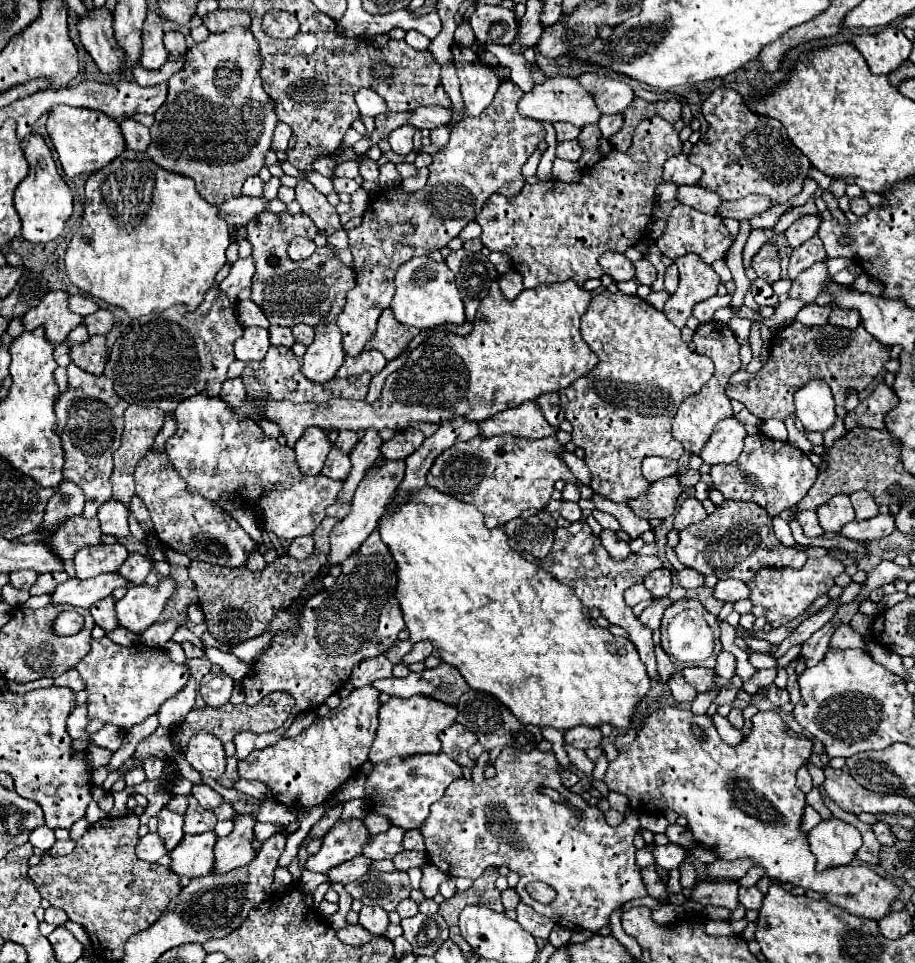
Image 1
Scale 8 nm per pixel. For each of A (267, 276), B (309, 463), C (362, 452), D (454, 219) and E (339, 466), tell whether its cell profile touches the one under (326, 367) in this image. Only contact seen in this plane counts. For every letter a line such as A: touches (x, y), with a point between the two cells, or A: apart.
A: touches (324, 319)
B: apart
C: apart
D: touches (342, 337)
E: apart

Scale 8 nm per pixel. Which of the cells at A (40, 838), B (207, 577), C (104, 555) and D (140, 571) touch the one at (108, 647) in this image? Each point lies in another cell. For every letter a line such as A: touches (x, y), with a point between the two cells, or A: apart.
A: apart
B: apart
C: apart
D: apart

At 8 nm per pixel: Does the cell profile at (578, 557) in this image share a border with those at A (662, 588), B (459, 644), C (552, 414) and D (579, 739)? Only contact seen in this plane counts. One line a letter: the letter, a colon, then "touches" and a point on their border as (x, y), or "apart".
A: touches (650, 571)
B: touches (563, 583)
C: apart
D: apart

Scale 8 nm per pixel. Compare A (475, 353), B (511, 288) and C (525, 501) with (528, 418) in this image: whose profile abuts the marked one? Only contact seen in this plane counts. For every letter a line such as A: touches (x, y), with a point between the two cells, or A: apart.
A: touches (506, 410)
B: apart
C: touches (517, 435)

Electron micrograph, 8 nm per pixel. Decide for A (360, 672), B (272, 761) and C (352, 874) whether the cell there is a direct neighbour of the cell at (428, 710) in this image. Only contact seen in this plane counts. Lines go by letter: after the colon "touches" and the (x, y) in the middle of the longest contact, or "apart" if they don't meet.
A: apart
B: touches (375, 734)
C: apart

